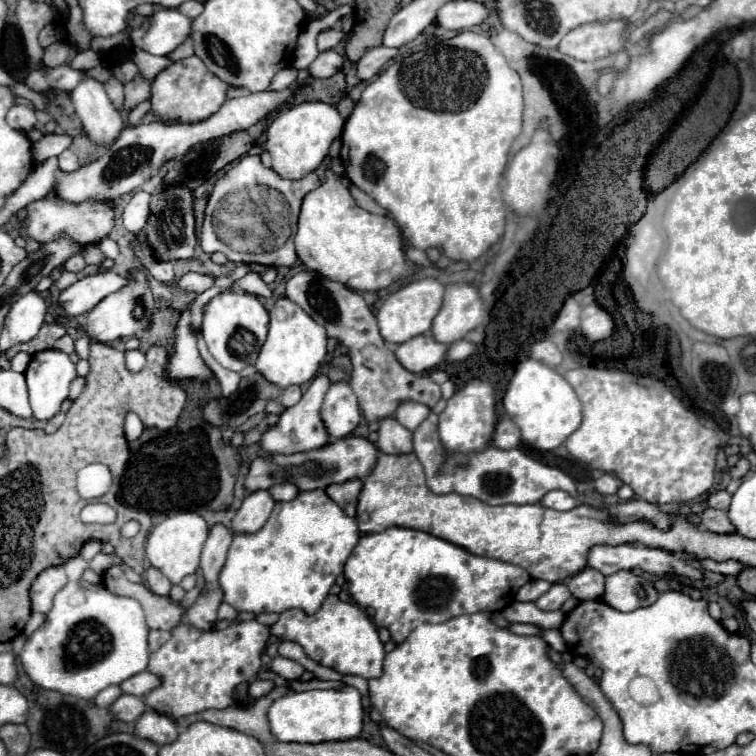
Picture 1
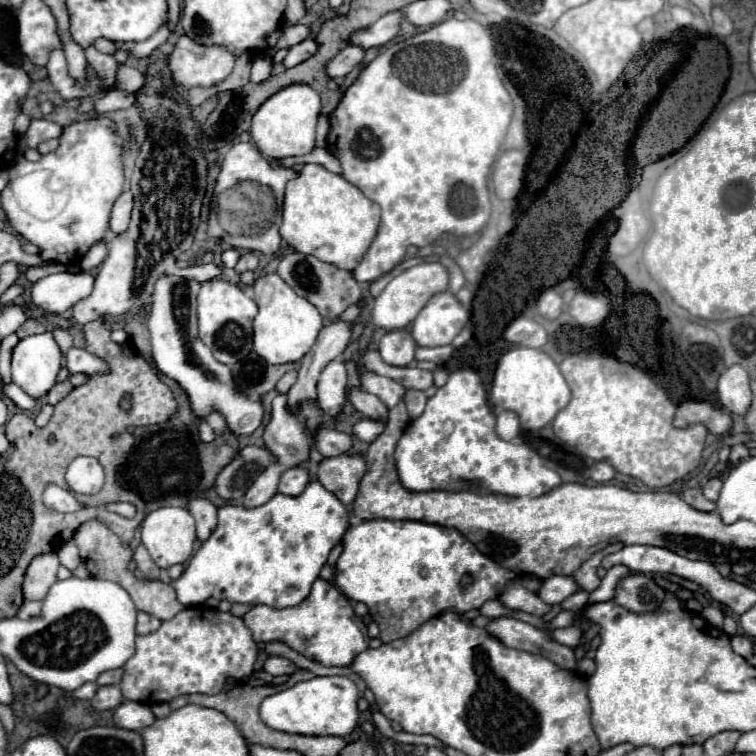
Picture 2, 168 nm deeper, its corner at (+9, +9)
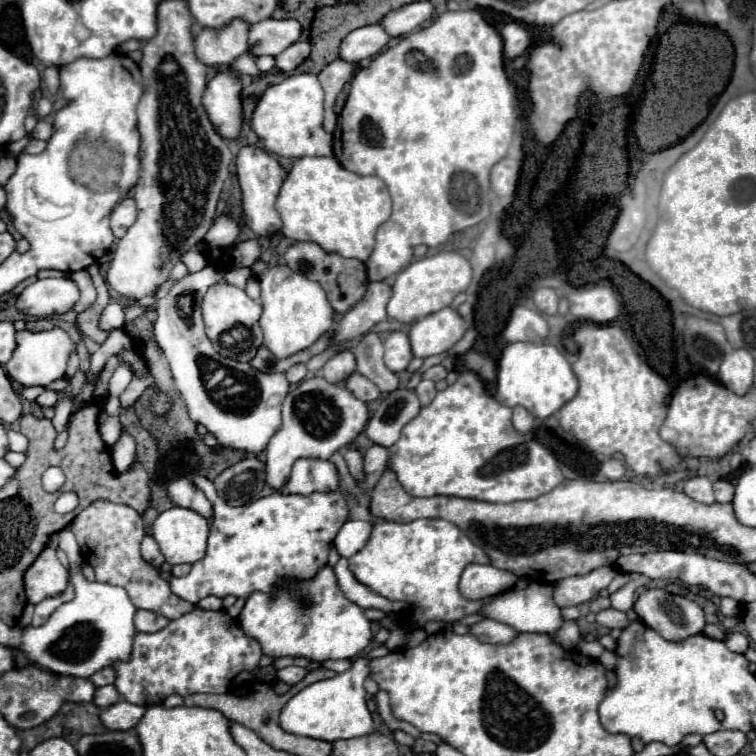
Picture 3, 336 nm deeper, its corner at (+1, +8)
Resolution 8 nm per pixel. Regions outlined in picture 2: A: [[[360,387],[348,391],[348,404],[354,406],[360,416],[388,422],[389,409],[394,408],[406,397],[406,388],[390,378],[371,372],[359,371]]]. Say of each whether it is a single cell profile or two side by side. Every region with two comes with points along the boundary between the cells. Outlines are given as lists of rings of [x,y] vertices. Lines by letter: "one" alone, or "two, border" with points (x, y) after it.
A: two, border (360, 386), (362, 389), (373, 393), (388, 409)

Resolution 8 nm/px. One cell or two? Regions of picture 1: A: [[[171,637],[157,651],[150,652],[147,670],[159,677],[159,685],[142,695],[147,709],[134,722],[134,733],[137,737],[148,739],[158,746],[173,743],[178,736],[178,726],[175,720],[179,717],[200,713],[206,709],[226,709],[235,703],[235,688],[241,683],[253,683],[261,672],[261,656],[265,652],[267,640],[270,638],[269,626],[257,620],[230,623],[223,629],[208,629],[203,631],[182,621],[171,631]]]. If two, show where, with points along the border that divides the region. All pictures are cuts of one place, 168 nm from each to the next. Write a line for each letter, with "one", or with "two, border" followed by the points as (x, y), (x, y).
A: two, border (147, 709), (153, 709), (160, 714), (165, 714), (174, 721)

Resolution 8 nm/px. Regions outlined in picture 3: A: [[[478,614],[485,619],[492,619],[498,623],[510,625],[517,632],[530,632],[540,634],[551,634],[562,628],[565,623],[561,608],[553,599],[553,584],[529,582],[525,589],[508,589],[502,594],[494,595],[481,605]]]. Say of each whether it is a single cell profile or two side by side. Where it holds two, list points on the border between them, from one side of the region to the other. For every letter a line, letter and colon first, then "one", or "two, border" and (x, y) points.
A: one

